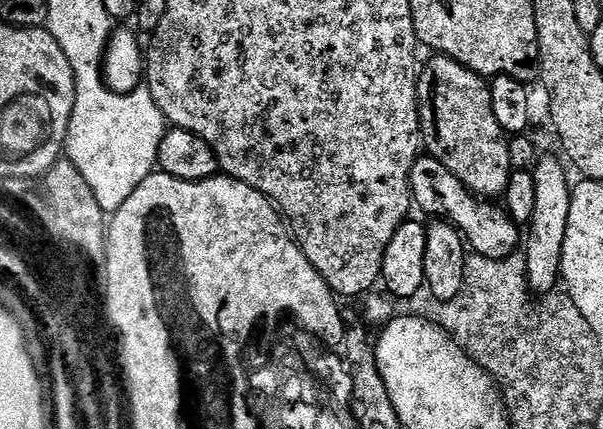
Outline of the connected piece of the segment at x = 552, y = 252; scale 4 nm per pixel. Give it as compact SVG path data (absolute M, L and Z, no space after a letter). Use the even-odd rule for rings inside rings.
M538 156L531 172L535 183L535 211L527 224L529 234L523 237L523 252L527 263L527 279L534 294L552 294L561 281L563 239L567 239L567 219L571 215L571 180L561 166L562 158Z

